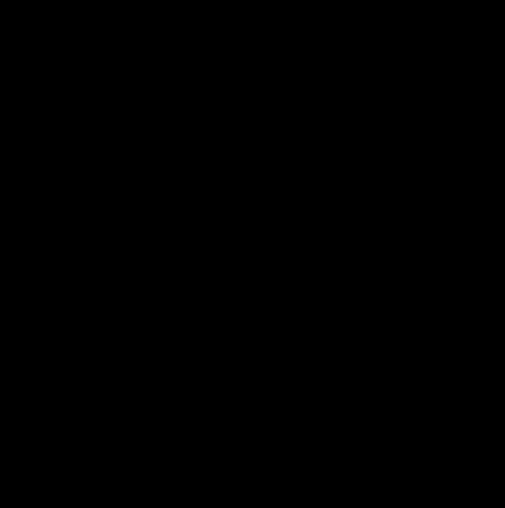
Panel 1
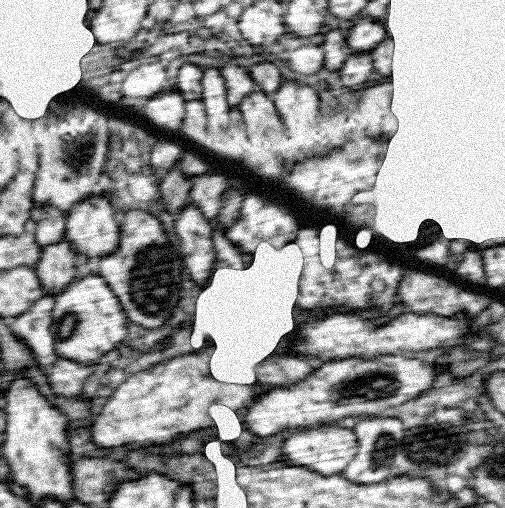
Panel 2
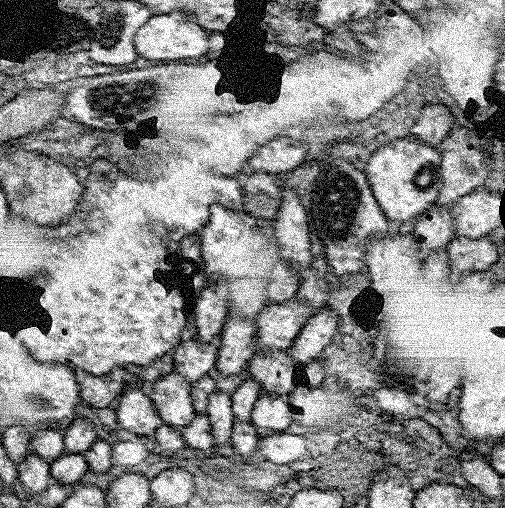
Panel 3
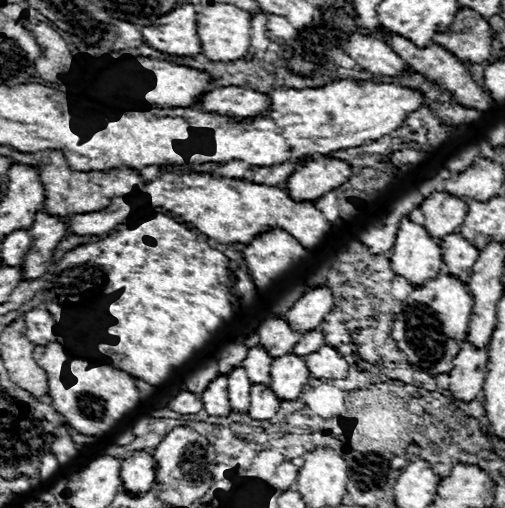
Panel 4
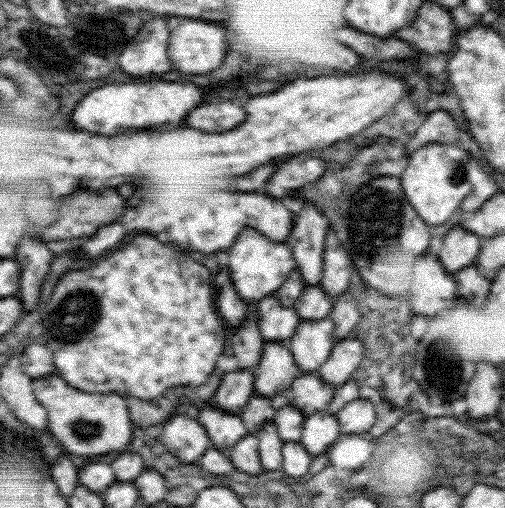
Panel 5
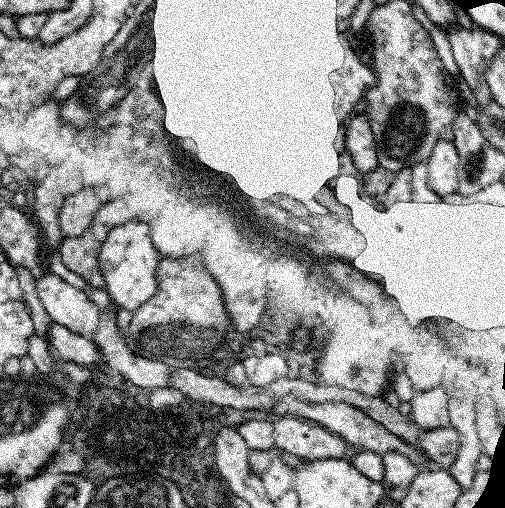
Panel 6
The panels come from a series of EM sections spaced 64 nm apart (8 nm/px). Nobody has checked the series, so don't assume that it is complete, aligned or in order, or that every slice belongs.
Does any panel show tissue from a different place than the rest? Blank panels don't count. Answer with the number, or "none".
6

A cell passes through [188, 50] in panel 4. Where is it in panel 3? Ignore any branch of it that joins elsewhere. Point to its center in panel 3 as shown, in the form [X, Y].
[114, 41]

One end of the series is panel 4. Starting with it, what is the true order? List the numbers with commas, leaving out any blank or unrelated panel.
4, 5, 2, 3

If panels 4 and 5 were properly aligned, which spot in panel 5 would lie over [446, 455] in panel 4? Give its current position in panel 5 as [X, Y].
[464, 482]

